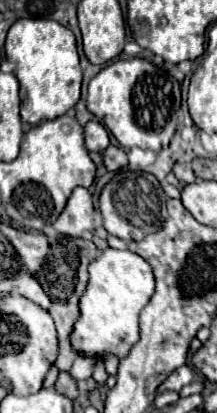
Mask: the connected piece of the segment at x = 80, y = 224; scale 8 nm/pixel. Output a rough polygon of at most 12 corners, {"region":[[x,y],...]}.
{"region":[[76,187],[54,227],[82,237],[94,231],[92,195]]}

